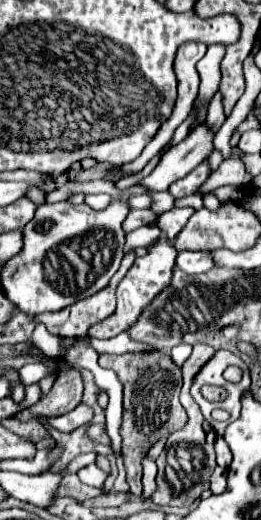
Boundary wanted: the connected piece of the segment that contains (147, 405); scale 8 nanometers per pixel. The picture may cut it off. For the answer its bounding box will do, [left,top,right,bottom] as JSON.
[99,351,189,497]

